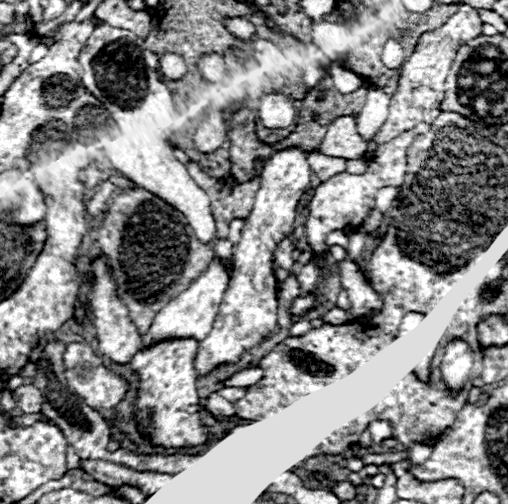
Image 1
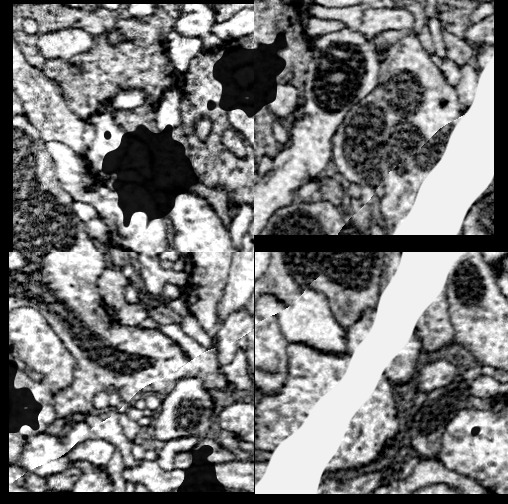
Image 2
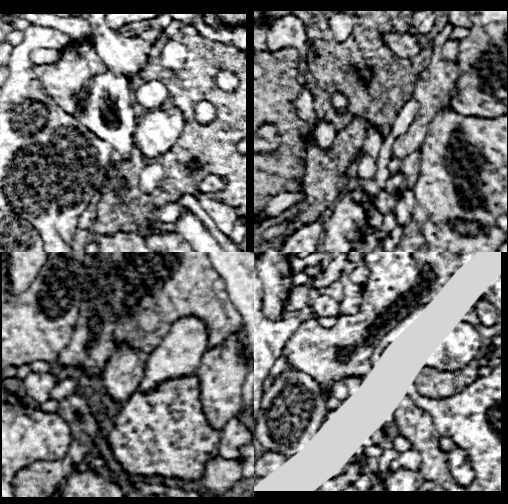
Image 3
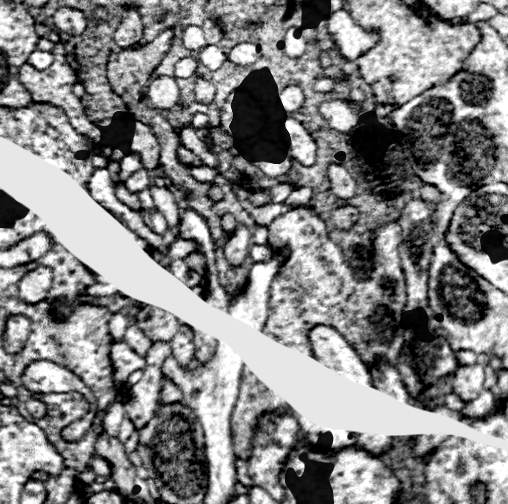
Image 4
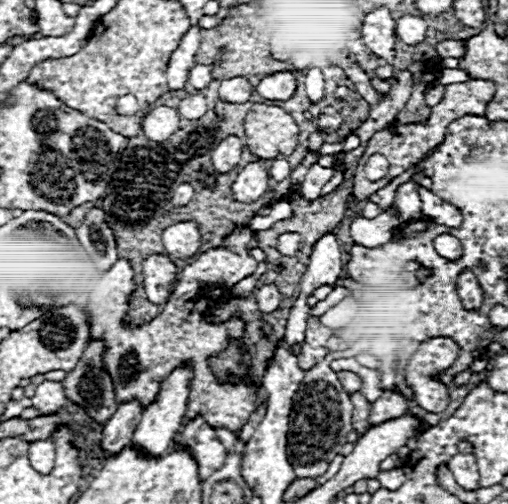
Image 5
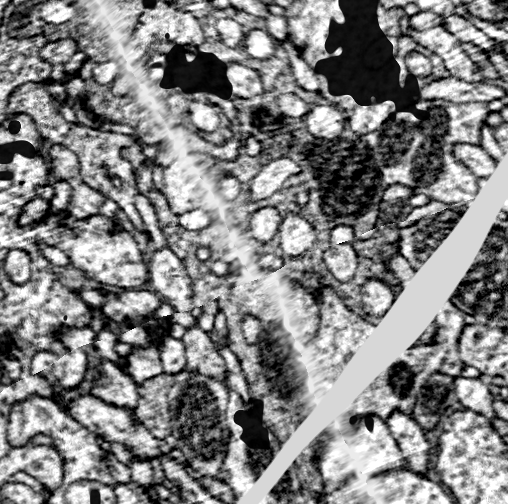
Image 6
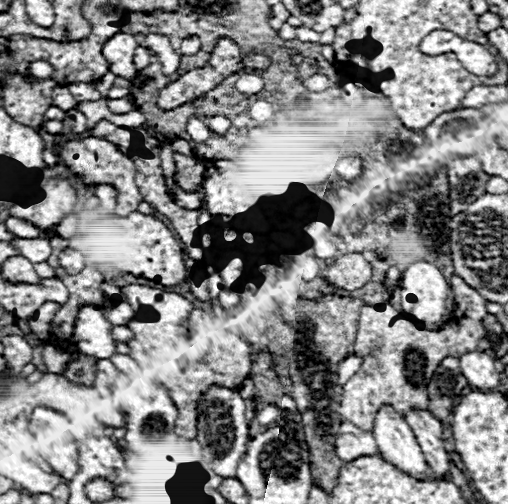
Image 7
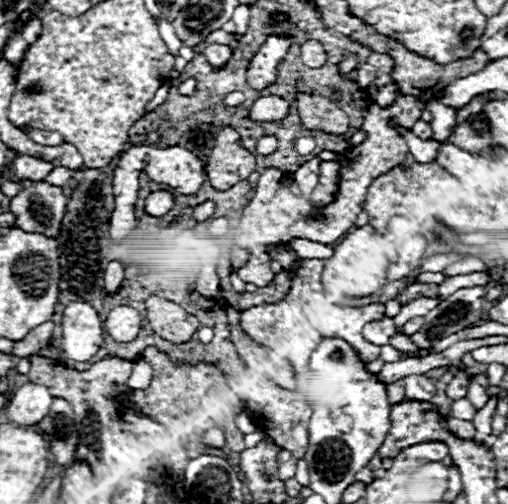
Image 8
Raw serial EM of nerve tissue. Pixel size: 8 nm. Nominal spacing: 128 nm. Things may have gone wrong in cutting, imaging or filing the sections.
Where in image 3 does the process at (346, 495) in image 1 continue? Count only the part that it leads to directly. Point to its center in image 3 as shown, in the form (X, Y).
(289, 419)

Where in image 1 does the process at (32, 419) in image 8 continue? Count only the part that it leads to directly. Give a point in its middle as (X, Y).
(29, 399)

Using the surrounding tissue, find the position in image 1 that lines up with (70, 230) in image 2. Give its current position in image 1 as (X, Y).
(402, 221)

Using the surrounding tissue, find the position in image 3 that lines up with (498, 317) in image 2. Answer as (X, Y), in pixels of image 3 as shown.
(31, 310)

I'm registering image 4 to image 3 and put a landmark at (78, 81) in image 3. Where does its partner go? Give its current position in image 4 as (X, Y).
(420, 53)

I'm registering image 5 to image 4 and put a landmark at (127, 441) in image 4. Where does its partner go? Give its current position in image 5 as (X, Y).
(365, 414)

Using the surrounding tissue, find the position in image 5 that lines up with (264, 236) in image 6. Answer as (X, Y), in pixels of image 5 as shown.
(217, 244)

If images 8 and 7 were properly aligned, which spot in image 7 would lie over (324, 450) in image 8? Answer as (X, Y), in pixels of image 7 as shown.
(166, 420)

